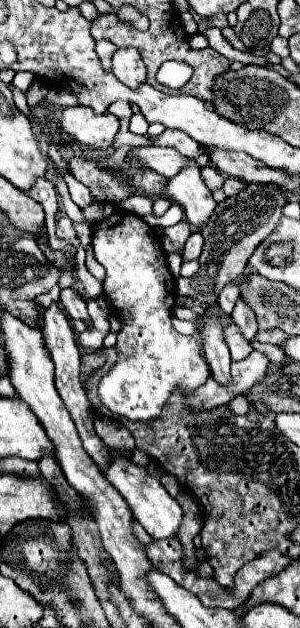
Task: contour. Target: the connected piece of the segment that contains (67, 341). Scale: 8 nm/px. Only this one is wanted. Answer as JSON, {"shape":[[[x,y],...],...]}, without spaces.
{"shape":[[[51,303],[45,309],[43,319],[45,319],[45,323],[43,323],[43,329],[41,331],[43,331],[43,337],[45,337],[45,345],[47,345],[49,353],[51,353],[51,359],[55,363],[55,387],[57,387],[57,391],[59,391],[59,395],[61,395],[61,399],[63,399],[63,403],[65,403],[65,407],[67,407],[67,411],[69,411],[75,427],[77,427],[77,433],[79,433],[79,437],[83,441],[85,451],[93,457],[93,461],[101,467],[101,471],[105,471],[105,465],[107,465],[107,455],[105,453],[107,453],[107,449],[105,449],[105,443],[93,431],[95,411],[93,411],[93,407],[91,407],[91,403],[89,403],[89,399],[85,395],[85,389],[79,383],[81,349],[77,345],[77,337],[75,337],[75,331],[71,327],[71,321],[59,309],[59,303]]]}

